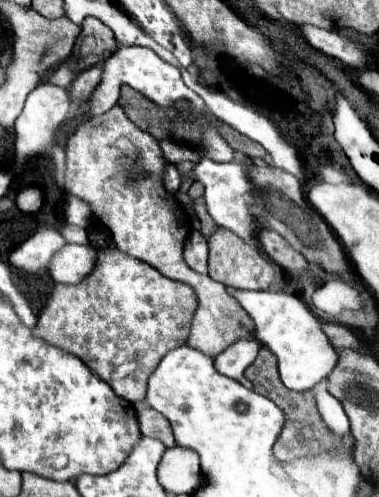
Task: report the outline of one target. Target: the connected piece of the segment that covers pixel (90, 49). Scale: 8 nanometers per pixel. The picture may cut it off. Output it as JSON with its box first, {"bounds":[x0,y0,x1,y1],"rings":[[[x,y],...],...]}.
{"bounds":[72,17,118,73],"rings":[[[94,17],[84,19],[80,33],[82,35],[76,39],[76,47],[72,53],[72,63],[76,73],[94,63],[104,63],[104,59],[112,55],[118,47],[112,31]]]}

